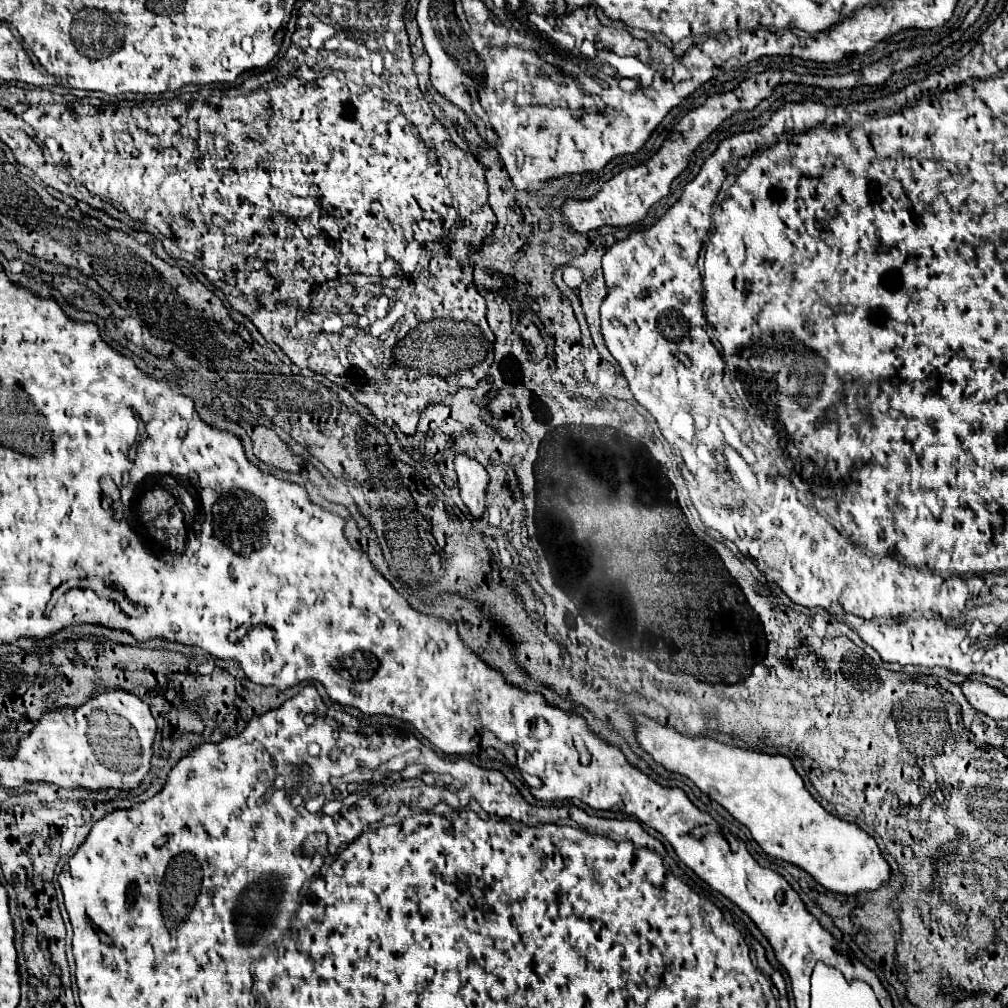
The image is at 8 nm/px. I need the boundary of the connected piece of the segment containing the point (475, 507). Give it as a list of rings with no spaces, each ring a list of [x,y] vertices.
[[[465,453],[455,455],[455,471],[459,477],[457,483],[461,489],[463,501],[469,507],[471,515],[479,519],[485,511],[485,489],[487,489],[489,475],[477,459],[471,459]]]

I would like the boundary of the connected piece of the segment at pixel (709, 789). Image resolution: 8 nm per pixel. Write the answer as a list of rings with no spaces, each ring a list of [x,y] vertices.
[[[635,713],[635,721],[639,723],[637,727],[637,739],[645,751],[653,755],[653,759],[663,765],[669,771],[681,773],[689,777],[705,795],[709,795],[713,801],[723,805],[739,823],[743,823],[753,839],[759,843],[759,847],[777,859],[789,861],[801,869],[805,869],[819,885],[833,893],[841,895],[857,895],[857,893],[869,893],[877,891],[885,883],[891,881],[891,867],[883,859],[879,845],[875,839],[857,827],[855,823],[847,823],[843,819],[833,817],[829,811],[825,811],[805,789],[801,777],[793,769],[791,761],[785,755],[767,755],[767,753],[757,753],[757,751],[745,751],[733,745],[719,743],[715,739],[707,737],[683,737],[675,729],[663,727],[655,721],[651,721],[643,713]]]

